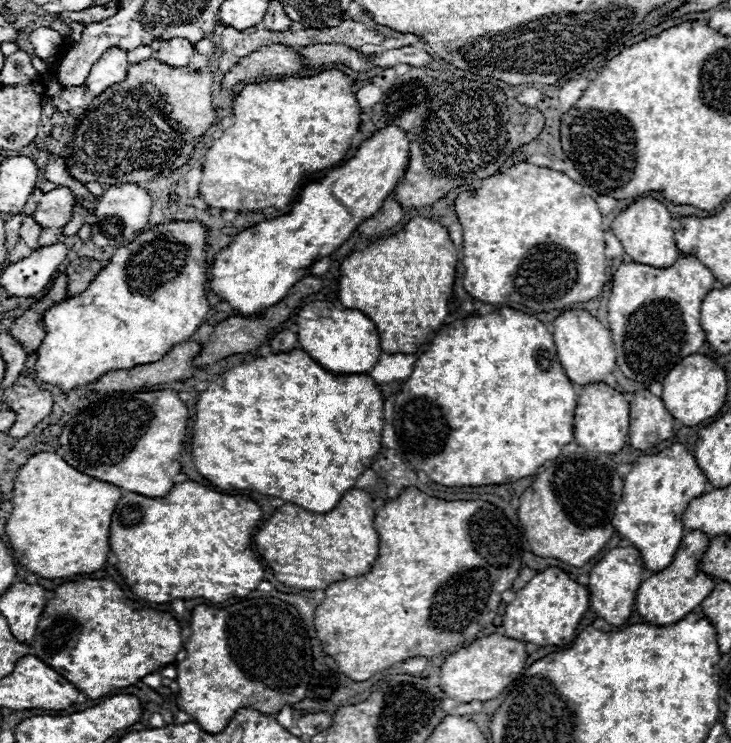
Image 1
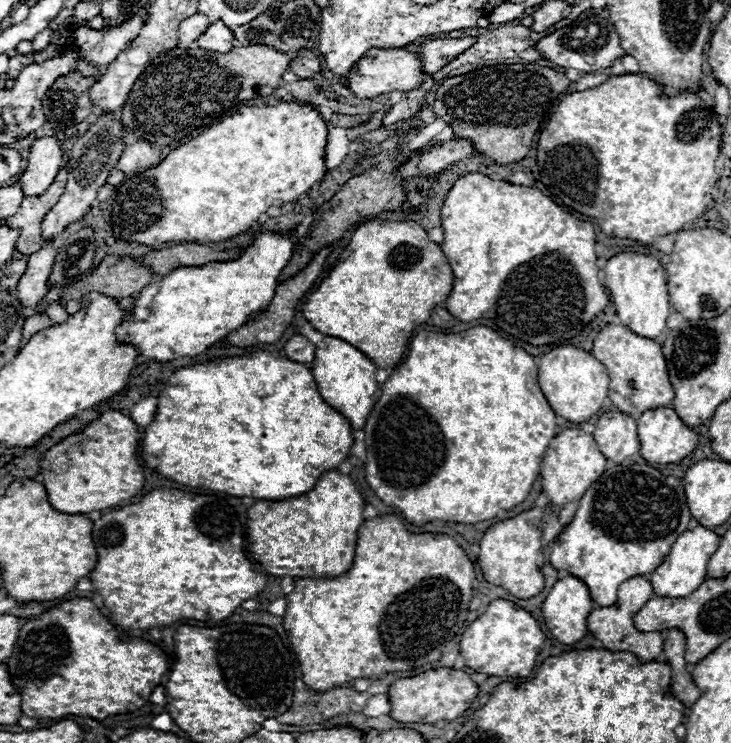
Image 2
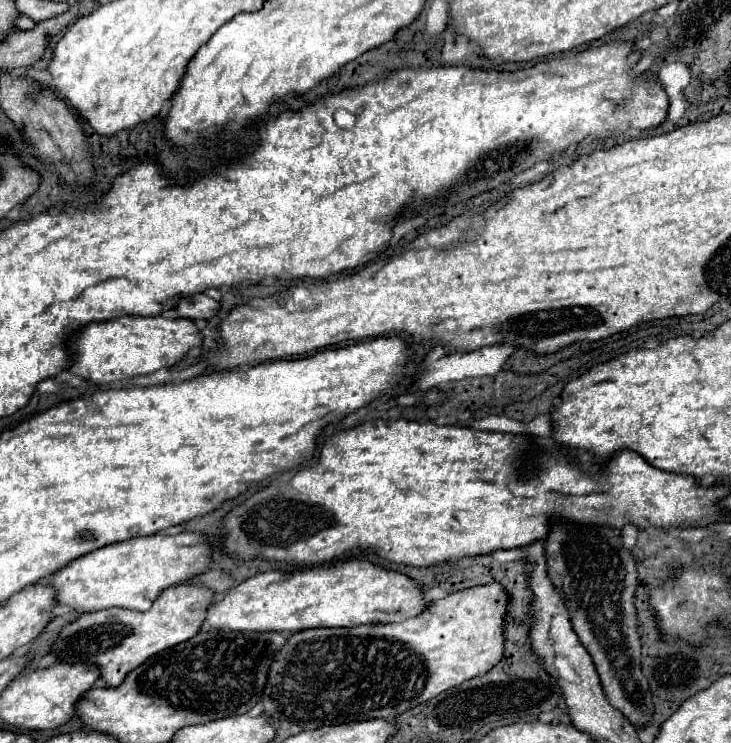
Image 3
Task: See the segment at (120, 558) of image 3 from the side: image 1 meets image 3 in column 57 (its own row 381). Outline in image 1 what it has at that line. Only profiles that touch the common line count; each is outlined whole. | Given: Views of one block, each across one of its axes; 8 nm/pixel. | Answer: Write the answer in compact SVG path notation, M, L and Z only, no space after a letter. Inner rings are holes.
M568 310L560 314L554 320L554 342L558 348L558 356L562 362L562 368L566 370L566 376L576 382L576 384L590 384L590 382L600 382L606 378L606 374L612 372L616 364L616 354L614 354L614 342L610 332L586 310Z

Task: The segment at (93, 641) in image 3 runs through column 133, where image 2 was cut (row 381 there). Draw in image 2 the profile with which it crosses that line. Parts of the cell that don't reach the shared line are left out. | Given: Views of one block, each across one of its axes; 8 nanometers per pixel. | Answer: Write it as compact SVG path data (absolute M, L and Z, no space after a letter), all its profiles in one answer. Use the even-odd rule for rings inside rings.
M608 324L594 340L592 354L606 366L610 376L610 400L626 414L642 414L656 406L668 406L674 398L674 388L666 372L662 344L652 338L638 336L622 324Z

